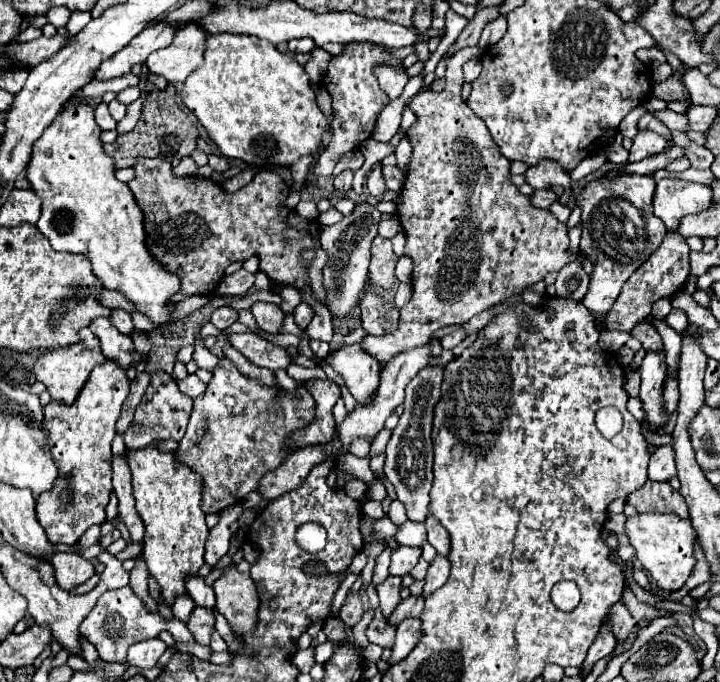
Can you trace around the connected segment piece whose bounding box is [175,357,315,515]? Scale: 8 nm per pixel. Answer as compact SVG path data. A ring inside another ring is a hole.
M221 357L217 367L213 369L213 377L207 383L207 389L201 397L195 399L193 413L189 419L189 427L185 437L179 443L179 449L175 451L177 459L181 463L187 463L193 471L197 471L203 477L205 491L203 491L203 513L221 513L229 505L237 505L245 499L247 493L257 489L257 483L261 475L267 471L273 471L273 467L279 467L283 459L289 455L285 447L285 439L295 431L311 423L315 417L315 401L305 391L305 387L297 387L295 393L285 391L281 387L267 387L259 385L253 379L247 379L239 373L239 369L229 361L227 357Z

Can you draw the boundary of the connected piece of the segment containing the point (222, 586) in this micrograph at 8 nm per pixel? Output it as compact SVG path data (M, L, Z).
M227 567L223 575L213 583L217 595L217 611L229 621L233 633L245 635L253 631L257 623L259 597L249 573L239 573L235 567Z

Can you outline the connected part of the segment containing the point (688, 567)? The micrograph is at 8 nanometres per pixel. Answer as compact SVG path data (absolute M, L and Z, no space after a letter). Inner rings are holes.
M639 513L627 517L625 533L635 549L635 557L657 581L659 589L673 593L685 585L695 567L695 531L689 519L679 519L671 513Z

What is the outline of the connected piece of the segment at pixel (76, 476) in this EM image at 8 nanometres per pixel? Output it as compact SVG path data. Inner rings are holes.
M105 361L103 365L97 365L85 383L83 391L75 399L73 405L63 405L51 401L43 409L43 429L45 429L45 439L47 447L53 455L53 461L57 463L59 469L59 479L53 483L53 489L47 493L41 493L37 497L37 519L41 527L47 533L47 539L51 543L65 543L65 545L77 545L79 537L91 527L91 525L101 525L105 521L105 505L109 503L111 497L111 441L115 437L115 423L121 413L121 403L125 401L129 393L129 379L125 371L121 371L113 361Z

